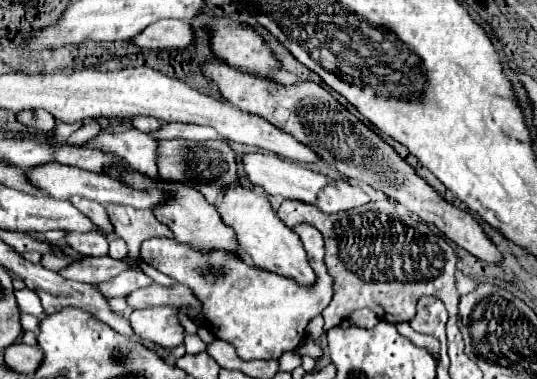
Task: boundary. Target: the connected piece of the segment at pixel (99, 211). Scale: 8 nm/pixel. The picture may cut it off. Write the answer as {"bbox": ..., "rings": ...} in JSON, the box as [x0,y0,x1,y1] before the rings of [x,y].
{"bbox":[70,200,114,234],"rings":[[[70,200],[72,204],[76,204],[76,208],[80,208],[96,226],[98,226],[98,230],[102,232],[102,234],[112,234],[114,232],[114,228],[112,228],[112,224],[110,224],[110,218],[108,218],[108,214],[106,214],[106,208],[102,206],[102,204],[94,204],[92,200]]]}

